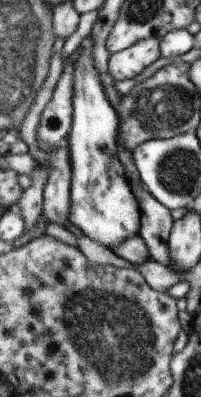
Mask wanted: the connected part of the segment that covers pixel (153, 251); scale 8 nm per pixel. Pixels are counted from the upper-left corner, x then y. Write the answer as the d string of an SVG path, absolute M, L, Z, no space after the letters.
M117 137L116 143L117 158L122 162L126 177L142 212L138 234L145 241L151 260L170 266L168 240L175 221L171 217L170 210L142 185L139 171L132 159L132 152L117 141Z

